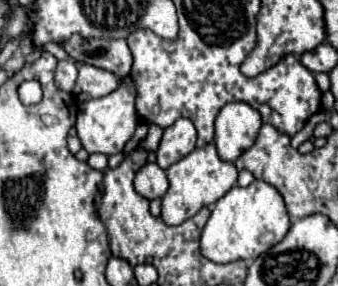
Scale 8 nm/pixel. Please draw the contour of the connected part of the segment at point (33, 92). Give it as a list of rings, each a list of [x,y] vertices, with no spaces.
[[[24,82],[20,84],[18,88],[18,94],[20,94],[20,100],[24,104],[36,104],[42,100],[42,90],[40,90],[40,84],[38,82]]]

